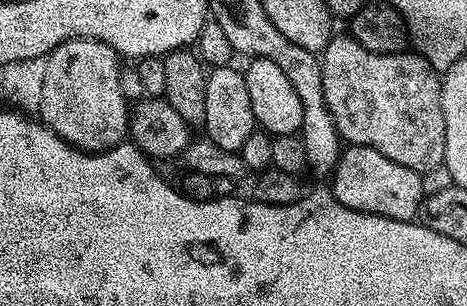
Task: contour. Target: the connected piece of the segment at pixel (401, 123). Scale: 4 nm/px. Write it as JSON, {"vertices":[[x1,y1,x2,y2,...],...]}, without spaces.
{"vertices":[[336,33,322,52,320,68,326,105,345,144,373,147,378,149,378,153,390,157,390,161,398,161,398,165,406,165,406,169,421,173,444,166,446,121,442,117,442,75,432,68,426,57,417,55,412,49,390,53,370,51,352,38,351,34]]}

